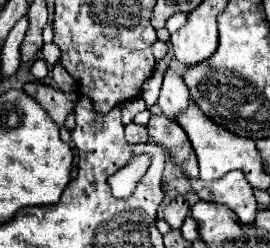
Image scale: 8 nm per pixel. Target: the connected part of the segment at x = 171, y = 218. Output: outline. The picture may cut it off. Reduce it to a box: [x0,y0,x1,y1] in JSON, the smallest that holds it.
[163,196,189,228]

